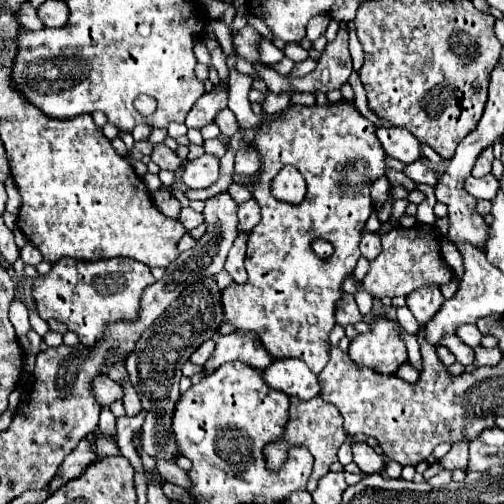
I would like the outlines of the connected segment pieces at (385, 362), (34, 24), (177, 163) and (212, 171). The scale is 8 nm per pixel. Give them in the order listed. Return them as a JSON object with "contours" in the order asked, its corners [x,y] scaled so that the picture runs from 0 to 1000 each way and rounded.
{"contours":[[[[768,627],[740,631],[732,659],[712,663],[692,687],[692,710],[752,742],[780,742],[808,714],[796,643]]],[[[54,4],[46,8],[46,16],[38,20],[38,44],[50,60],[77,60],[77,56],[89,56],[89,48],[81,44],[81,36],[73,32],[73,20]]],[[[308,286],[304,302],[300,302],[300,317],[319,333],[319,337],[343,337],[351,341],[359,333],[359,317],[355,310],[335,298],[327,286]]],[[[403,306],[399,313],[371,317],[363,325],[359,357],[371,373],[411,373],[435,353],[435,317],[427,310]]]]}

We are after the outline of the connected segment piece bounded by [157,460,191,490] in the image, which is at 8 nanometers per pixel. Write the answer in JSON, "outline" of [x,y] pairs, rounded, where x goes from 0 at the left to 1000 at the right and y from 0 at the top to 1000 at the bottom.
{"outline":[[[312,913],[312,929],[315,929],[315,940],[323,944],[323,952],[347,960],[347,964],[359,964],[367,972],[379,968],[379,952],[371,948],[371,937],[359,933],[347,917],[331,917],[331,913]]]}

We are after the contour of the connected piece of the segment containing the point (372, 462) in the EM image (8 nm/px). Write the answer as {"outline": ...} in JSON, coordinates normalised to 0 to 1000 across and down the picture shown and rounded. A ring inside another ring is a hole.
{"outline":[[[700,877],[700,909],[704,909],[704,921],[716,929],[720,940],[760,940],[764,921],[768,921],[768,909],[748,901],[728,881],[704,881]]]}

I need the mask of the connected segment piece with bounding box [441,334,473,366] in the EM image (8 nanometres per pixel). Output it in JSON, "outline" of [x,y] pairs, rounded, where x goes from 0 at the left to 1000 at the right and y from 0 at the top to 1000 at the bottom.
{"outline":[[[883,663],[883,667],[875,671],[875,687],[891,690],[891,694],[903,702],[903,710],[907,710],[911,722],[919,722],[919,726],[938,722],[938,690],[931,690],[927,683],[919,683],[907,667]]]}

